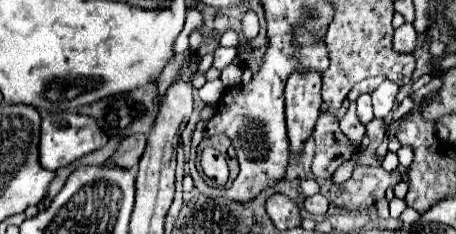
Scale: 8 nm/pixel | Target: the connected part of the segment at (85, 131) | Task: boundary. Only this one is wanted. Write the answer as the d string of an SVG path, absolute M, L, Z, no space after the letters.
M58 112L42 118L42 134L40 134L40 164L46 170L58 170L94 150L100 150L108 144L108 136L98 126L98 122L90 116L72 114L72 112Z

